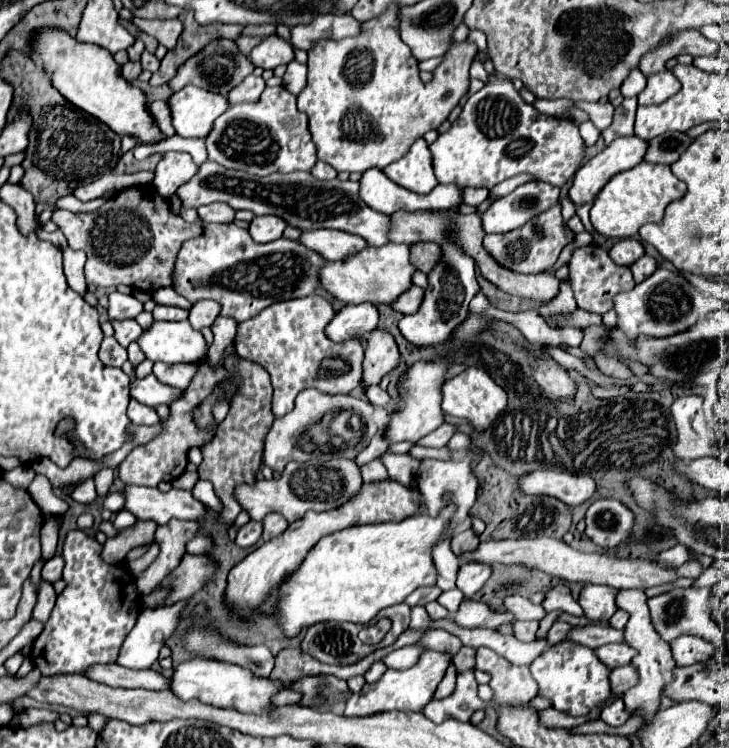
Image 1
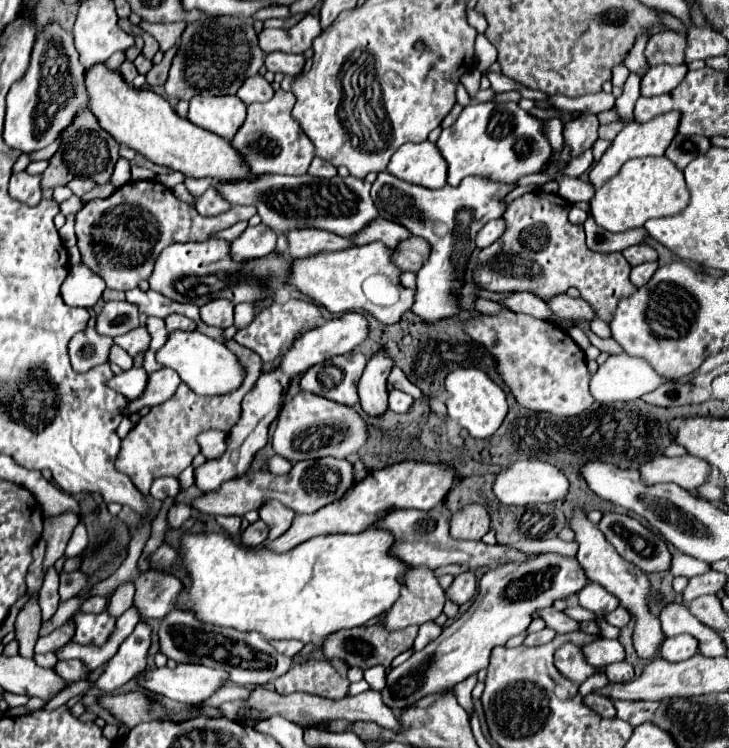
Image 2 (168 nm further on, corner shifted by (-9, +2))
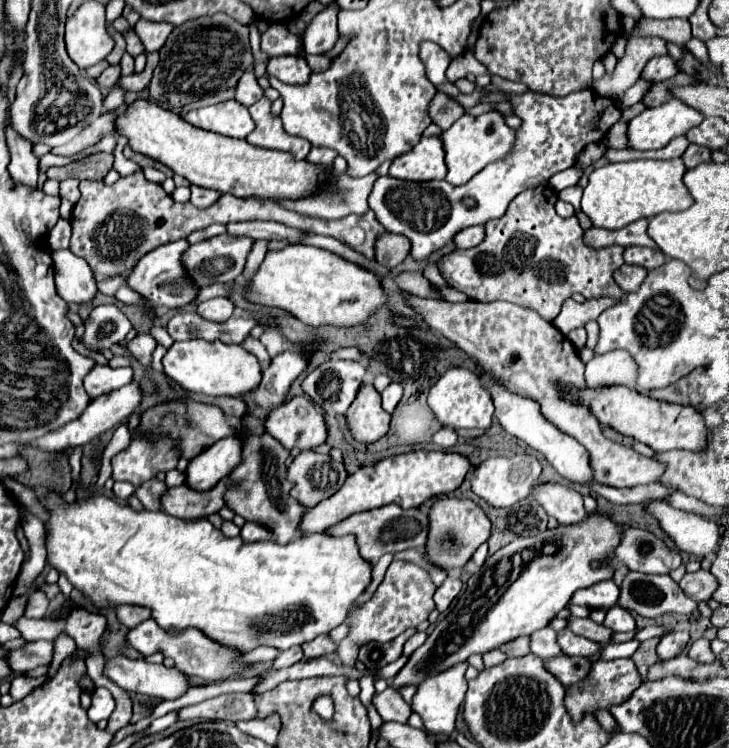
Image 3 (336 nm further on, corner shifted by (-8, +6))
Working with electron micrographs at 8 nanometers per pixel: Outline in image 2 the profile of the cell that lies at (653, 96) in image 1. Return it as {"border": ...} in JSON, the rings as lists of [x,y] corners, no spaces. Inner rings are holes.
{"border":[[[656,65],[650,67],[648,73],[642,77],[642,95],[654,97],[654,95],[666,95],[666,91],[676,89],[684,75],[688,73],[686,65]]]}

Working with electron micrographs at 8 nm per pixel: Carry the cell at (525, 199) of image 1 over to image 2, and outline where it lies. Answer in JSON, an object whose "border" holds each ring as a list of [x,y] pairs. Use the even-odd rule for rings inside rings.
{"border":[[[504,217],[488,221],[488,223],[480,229],[480,233],[478,233],[478,237],[476,237],[478,249],[484,249],[484,247],[492,245],[502,233],[504,233]]]}

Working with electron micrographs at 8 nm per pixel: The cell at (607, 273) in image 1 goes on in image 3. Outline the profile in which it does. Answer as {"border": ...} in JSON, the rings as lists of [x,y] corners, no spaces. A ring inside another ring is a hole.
{"border":[[[535,187],[517,195],[509,203],[507,213],[501,219],[485,223],[483,243],[467,251],[453,251],[439,259],[437,267],[445,277],[447,285],[465,293],[471,301],[491,303],[501,299],[501,301],[529,307],[547,321],[553,321],[559,315],[563,301],[569,299],[573,293],[581,293],[585,295],[585,299],[599,299],[599,297],[621,299],[625,293],[613,281],[613,271],[625,263],[623,247],[621,245],[611,245],[603,249],[587,247],[583,243],[583,229],[579,227],[577,217],[575,215],[567,219],[559,217],[555,213],[555,201],[557,201],[557,191],[553,187]]]}

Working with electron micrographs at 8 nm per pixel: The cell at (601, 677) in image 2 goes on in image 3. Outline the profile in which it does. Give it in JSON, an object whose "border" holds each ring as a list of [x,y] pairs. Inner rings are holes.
{"border":[[[627,641],[627,643],[611,643],[603,649],[601,659],[617,659],[617,657],[631,657],[639,647],[639,641]]]}

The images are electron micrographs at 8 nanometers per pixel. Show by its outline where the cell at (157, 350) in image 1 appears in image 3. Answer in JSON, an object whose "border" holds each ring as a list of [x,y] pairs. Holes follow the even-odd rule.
{"border":[[[191,339],[173,343],[163,357],[163,367],[165,373],[181,387],[209,397],[241,397],[253,391],[261,381],[261,365],[257,357],[245,351],[241,345],[225,345],[221,341],[207,343],[203,339]]]}

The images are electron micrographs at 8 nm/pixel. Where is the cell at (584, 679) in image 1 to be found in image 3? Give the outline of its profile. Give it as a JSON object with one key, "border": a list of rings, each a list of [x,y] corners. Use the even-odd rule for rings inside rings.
{"border":[[[551,627],[535,631],[531,635],[531,653],[535,653],[541,659],[549,659],[549,657],[561,655],[561,649],[557,645],[557,633]]]}

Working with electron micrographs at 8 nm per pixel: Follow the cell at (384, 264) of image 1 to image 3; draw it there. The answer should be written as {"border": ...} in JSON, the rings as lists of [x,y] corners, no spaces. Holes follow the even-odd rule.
{"border":[[[289,245],[279,251],[267,251],[257,273],[249,281],[245,299],[249,303],[283,309],[311,327],[349,327],[365,321],[379,305],[383,305],[385,293],[373,273],[345,261],[341,255],[319,247]]]}

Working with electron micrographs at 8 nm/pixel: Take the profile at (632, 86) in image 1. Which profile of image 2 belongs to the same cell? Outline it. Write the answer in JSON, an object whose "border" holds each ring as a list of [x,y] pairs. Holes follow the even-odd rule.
{"border":[[[640,37],[640,39],[636,41],[636,45],[632,47],[632,51],[628,53],[626,63],[624,63],[624,65],[626,65],[632,73],[636,73],[638,77],[642,77],[642,75],[648,71],[648,63],[646,63],[646,55],[644,55],[646,41],[648,41],[648,37]]]}

